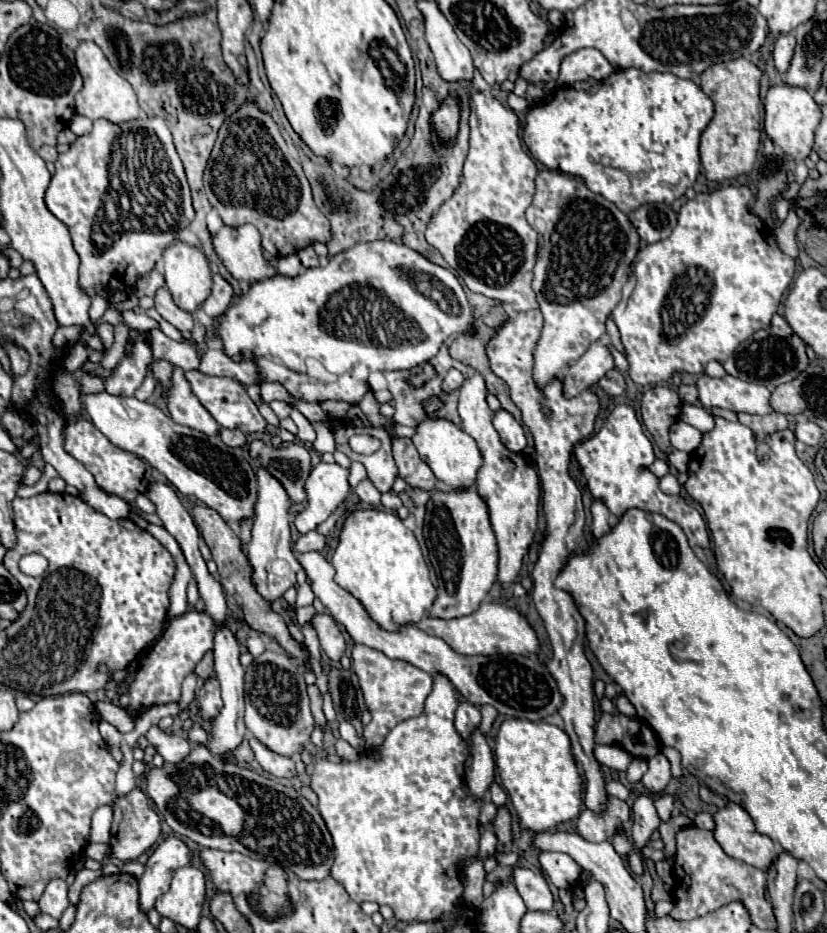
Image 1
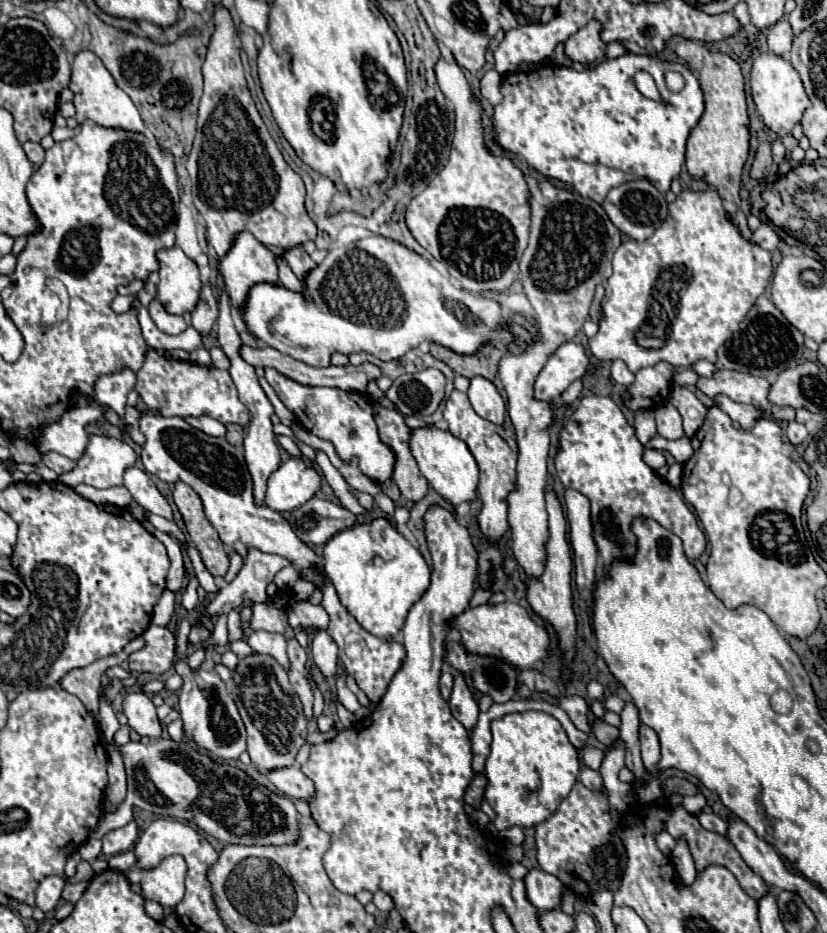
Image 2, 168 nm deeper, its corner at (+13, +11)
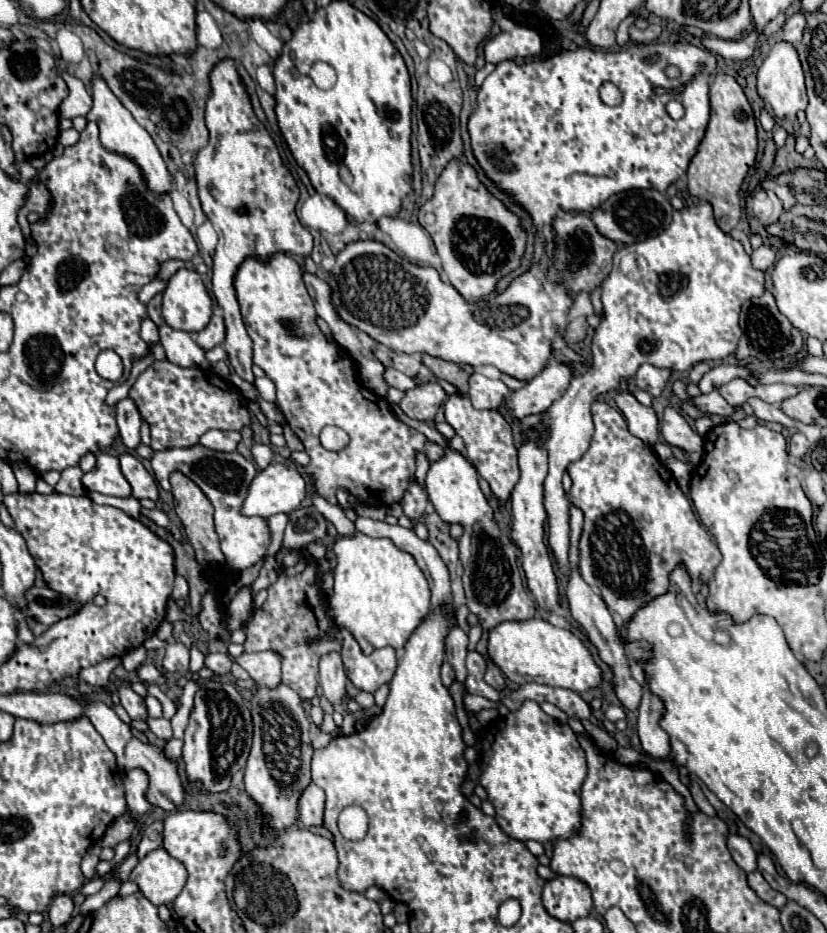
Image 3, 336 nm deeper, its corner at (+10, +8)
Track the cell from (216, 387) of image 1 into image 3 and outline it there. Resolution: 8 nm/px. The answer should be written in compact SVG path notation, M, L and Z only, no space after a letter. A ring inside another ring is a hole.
M154 361L132 385L130 397L150 423L154 451L164 447L190 447L208 429L240 431L250 425L250 411L244 407L242 397L222 377L198 367L178 367L170 361Z

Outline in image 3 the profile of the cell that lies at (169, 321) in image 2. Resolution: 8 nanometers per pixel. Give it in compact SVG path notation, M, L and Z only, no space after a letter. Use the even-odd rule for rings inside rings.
M160 325L160 343L166 349L168 361L180 367L208 367L204 351L194 343L192 335L186 331L172 329L170 325Z

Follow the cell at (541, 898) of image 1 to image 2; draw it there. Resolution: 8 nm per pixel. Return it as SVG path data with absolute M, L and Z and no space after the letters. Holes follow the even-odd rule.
M533 868L525 876L525 888L527 888L527 898L531 900L533 906L537 906L539 912L555 910L561 906L563 884L557 876Z

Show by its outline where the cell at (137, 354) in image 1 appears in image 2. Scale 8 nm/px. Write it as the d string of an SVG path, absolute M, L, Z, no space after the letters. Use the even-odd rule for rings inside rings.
M131 370L101 376L95 382L95 400L107 404L111 410L117 412L119 418L123 418L127 406L127 394L133 390L133 386L135 386L135 374Z

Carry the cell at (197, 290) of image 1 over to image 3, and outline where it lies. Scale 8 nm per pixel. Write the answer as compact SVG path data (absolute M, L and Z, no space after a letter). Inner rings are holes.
M178 269L162 293L162 317L170 327L200 331L212 315L212 299L194 269Z

